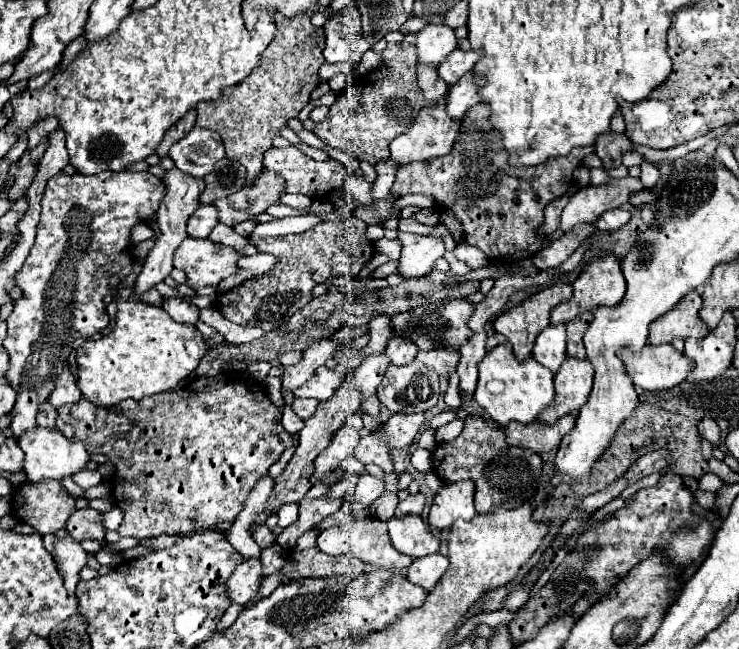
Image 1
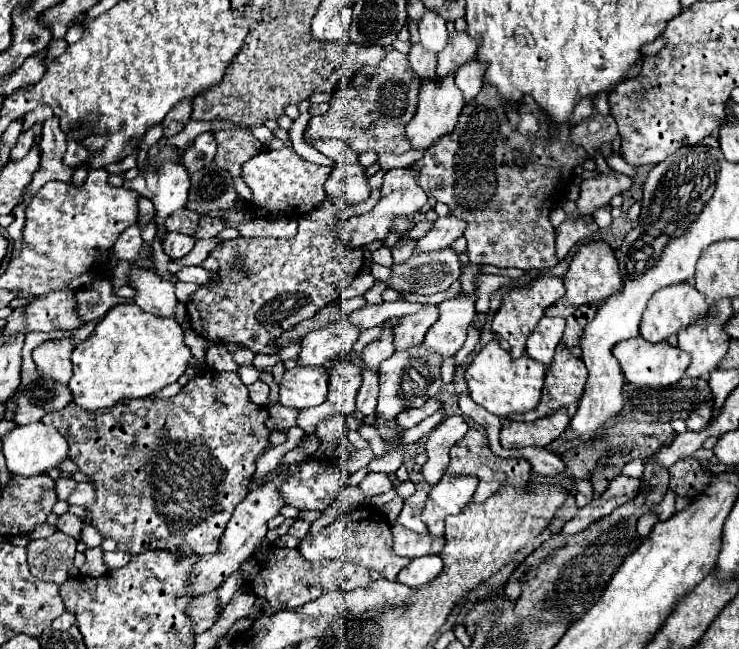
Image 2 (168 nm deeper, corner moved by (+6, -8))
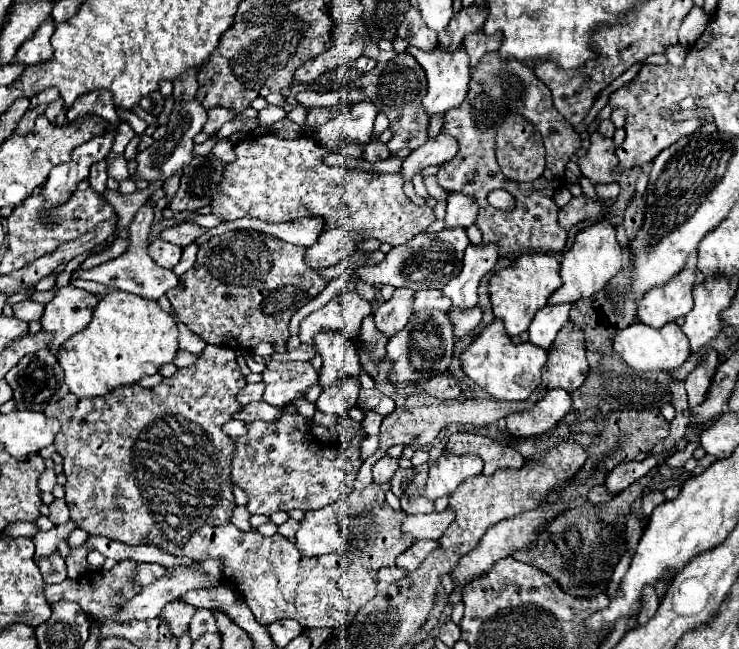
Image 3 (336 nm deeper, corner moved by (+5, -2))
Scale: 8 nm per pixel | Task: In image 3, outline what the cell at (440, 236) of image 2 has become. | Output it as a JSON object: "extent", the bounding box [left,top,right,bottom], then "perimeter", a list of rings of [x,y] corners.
{"extent":[445,193,477,227],"perimeter":[[[451,193],[447,199],[447,215],[445,227],[469,227],[477,219],[477,203],[471,195]]]}

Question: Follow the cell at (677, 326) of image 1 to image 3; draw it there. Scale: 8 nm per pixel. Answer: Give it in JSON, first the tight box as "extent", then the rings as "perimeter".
{"extent":[637,267,699,327],"perimeter":[[[691,267],[681,269],[669,283],[653,287],[639,301],[637,319],[651,327],[663,327],[665,323],[685,317],[693,309],[691,289],[699,281],[699,273]]]}

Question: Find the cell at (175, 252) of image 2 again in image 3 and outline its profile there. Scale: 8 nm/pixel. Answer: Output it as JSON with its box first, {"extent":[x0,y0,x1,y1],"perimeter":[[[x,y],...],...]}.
{"extent":[149,239,181,269],"perimeter":[[[155,239],[149,245],[149,255],[155,259],[155,263],[159,267],[173,269],[179,263],[179,259],[181,259],[181,247],[173,245],[173,243],[163,243],[161,239]]]}

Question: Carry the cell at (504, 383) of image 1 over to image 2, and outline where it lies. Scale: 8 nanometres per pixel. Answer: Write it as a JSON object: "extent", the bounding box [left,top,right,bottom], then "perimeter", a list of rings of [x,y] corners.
{"extent":[464,341,546,419],"perimeter":[[[490,341],[472,361],[472,365],[466,369],[464,377],[468,381],[468,391],[474,403],[484,407],[486,411],[498,415],[500,419],[506,419],[514,413],[526,413],[532,411],[542,395],[544,387],[544,375],[546,369],[532,357],[520,357],[512,359],[508,351],[504,351],[498,341]]]}

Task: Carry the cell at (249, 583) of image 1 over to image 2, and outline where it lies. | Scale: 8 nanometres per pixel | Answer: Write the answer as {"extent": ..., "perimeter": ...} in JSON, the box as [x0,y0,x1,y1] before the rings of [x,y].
{"extent":[188,589,220,633],"perimeter":[[[214,589],[212,593],[206,593],[204,597],[196,597],[194,603],[188,607],[188,615],[194,621],[196,633],[204,633],[206,629],[210,629],[220,617],[218,589]]]}

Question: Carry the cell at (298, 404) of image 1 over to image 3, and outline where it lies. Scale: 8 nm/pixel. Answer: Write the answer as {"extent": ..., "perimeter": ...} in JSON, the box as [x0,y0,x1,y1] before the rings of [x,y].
{"extent":[233,401,281,421],"perimeter":[[[265,401],[243,405],[241,411],[233,415],[233,419],[241,419],[241,421],[275,421],[279,417],[281,417],[281,407],[273,407]]]}

